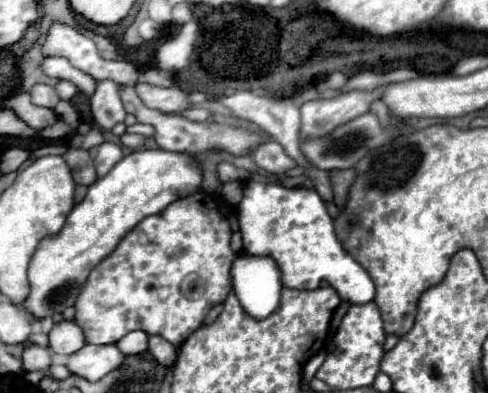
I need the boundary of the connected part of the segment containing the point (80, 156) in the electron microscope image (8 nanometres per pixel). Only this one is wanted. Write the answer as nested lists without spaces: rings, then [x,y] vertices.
[[[71,149],[63,155],[67,159],[67,165],[71,167],[73,179],[77,185],[91,185],[97,181],[97,173],[95,173],[95,165],[93,159],[89,157],[87,151],[83,149]]]

